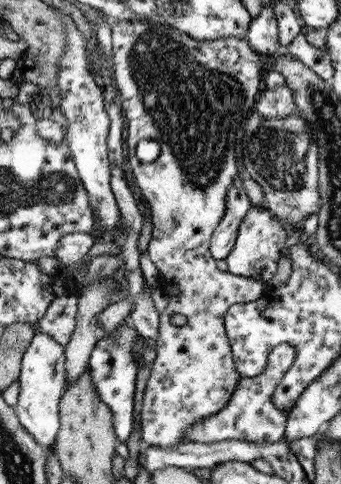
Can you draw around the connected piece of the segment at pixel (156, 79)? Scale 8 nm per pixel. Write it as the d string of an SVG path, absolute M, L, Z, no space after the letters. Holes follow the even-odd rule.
M144 19L137 21L112 21L111 24L111 40L113 45L113 62L112 76L114 77L115 86L113 92L116 95L117 102L126 118L126 149L125 154L130 162L136 185L139 187L144 201L149 204L152 212L152 237L147 249L150 261L156 266L160 272L158 285L167 291L170 296L170 301L160 310L160 329L158 337L155 339L155 348L157 356L151 364L151 376L148 377L146 388L143 397L143 406L140 414L142 426L142 443L143 446L158 446L161 448L176 448L178 444L188 442L186 433L192 429L194 425L200 425L205 417L213 416L220 413L221 409L229 403L230 397L236 392L237 385L240 383L242 375L237 369L236 362L233 357L232 345L229 341L228 330L225 328L225 315L230 307L234 304L242 304L257 301L264 293L271 291L268 284L254 281L247 277L226 277L226 272L218 270L216 266L216 258L212 254L211 240L213 233L218 227L224 213L226 213L226 191L232 185L232 177L236 177L236 153L234 147L226 147L226 145L234 145L234 137L236 131L240 129L240 123L252 114L255 109L255 102L260 91L260 83L262 83L262 58L259 53L256 53L245 38L238 37L223 37L217 40L200 40L190 37L188 33L173 27L164 27L164 25L150 25ZM142 140L157 141L161 148L160 157L153 163L142 163L136 158L136 145ZM175 314L184 315L187 321L184 326L174 326L170 322L170 318Z

